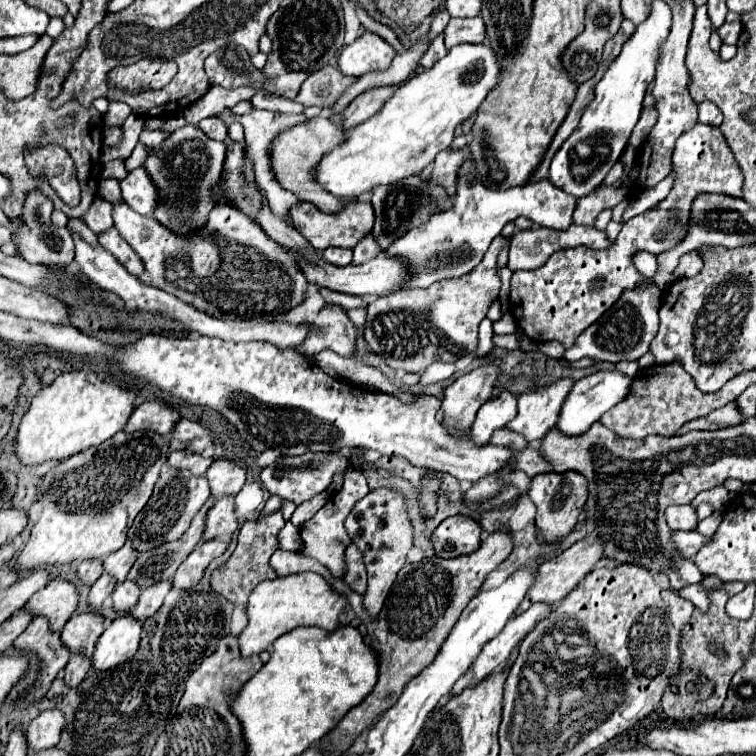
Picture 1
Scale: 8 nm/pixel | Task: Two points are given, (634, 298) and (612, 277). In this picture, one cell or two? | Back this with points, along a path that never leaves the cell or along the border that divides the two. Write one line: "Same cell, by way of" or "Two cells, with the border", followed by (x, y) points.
Two cells, with the border (587, 329), (603, 313), (606, 313), (611, 308), (611, 305), (618, 301), (619, 297), (627, 289), (636, 288), (637, 285), (643, 282), (644, 278)

